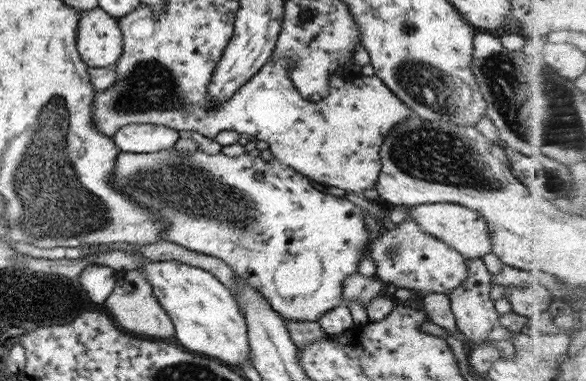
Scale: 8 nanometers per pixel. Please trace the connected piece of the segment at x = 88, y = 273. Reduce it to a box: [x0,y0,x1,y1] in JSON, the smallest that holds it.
[77,266,116,307]

